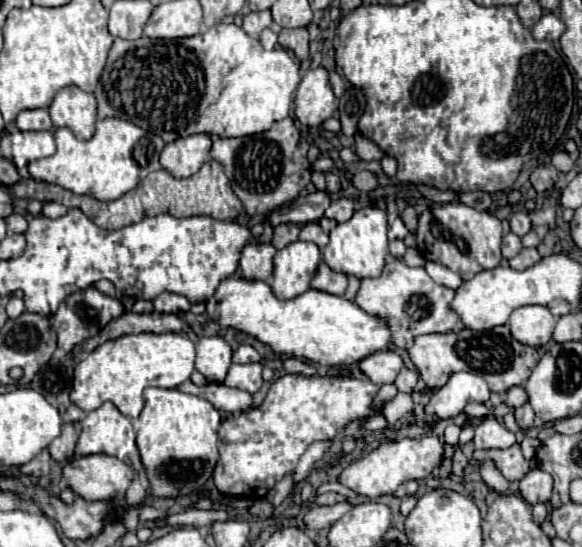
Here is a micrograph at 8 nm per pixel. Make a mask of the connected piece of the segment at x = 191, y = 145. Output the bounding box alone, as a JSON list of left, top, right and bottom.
[161,134,211,178]

